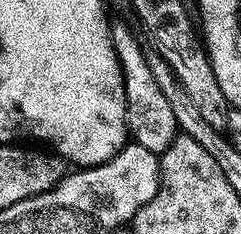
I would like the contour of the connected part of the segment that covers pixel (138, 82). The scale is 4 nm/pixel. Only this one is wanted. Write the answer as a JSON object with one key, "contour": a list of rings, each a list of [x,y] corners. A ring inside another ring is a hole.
{"contour":[[[117,22],[112,24],[111,30],[115,53],[119,57],[119,65],[123,73],[125,125],[128,134],[132,142],[143,145],[143,149],[151,149],[158,153],[166,151],[179,134],[175,113],[171,113],[171,104],[168,103],[167,97],[163,97],[159,84],[155,82],[155,76],[147,65],[146,50],[141,47],[132,31]]]}

